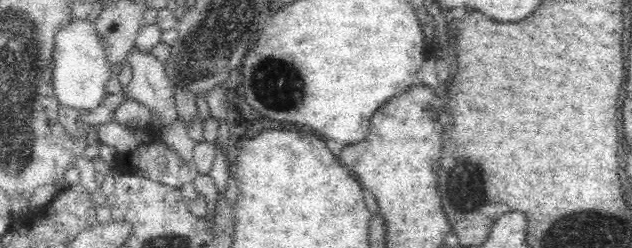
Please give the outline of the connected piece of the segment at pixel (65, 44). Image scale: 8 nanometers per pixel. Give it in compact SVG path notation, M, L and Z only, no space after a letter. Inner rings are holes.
M80 20L70 24L58 32L56 46L54 46L54 91L58 95L58 102L76 110L92 110L105 97L104 85L108 82L112 72L104 60L102 47L97 36L93 33L90 21Z

